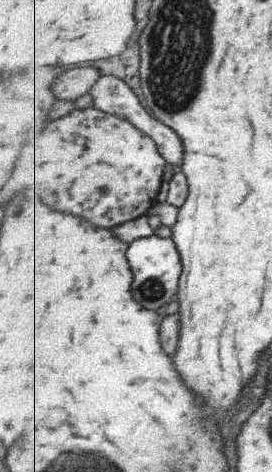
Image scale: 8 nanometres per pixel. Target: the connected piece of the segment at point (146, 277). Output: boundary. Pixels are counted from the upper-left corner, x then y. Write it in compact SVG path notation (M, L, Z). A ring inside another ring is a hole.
M158 234L141 237L130 243L127 258L134 275L135 299L153 311L170 304L177 296L178 280L183 275L183 260L176 244Z

